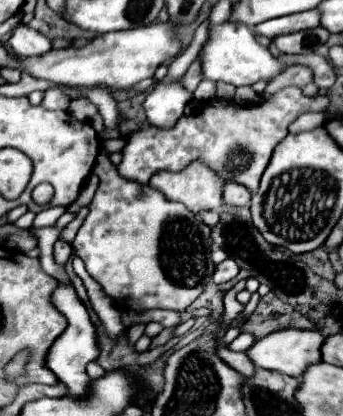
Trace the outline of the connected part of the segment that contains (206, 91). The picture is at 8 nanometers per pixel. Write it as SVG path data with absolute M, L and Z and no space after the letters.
M202 80L194 92L194 98L196 100L210 100L212 96L216 94L216 82L210 82L210 80Z

